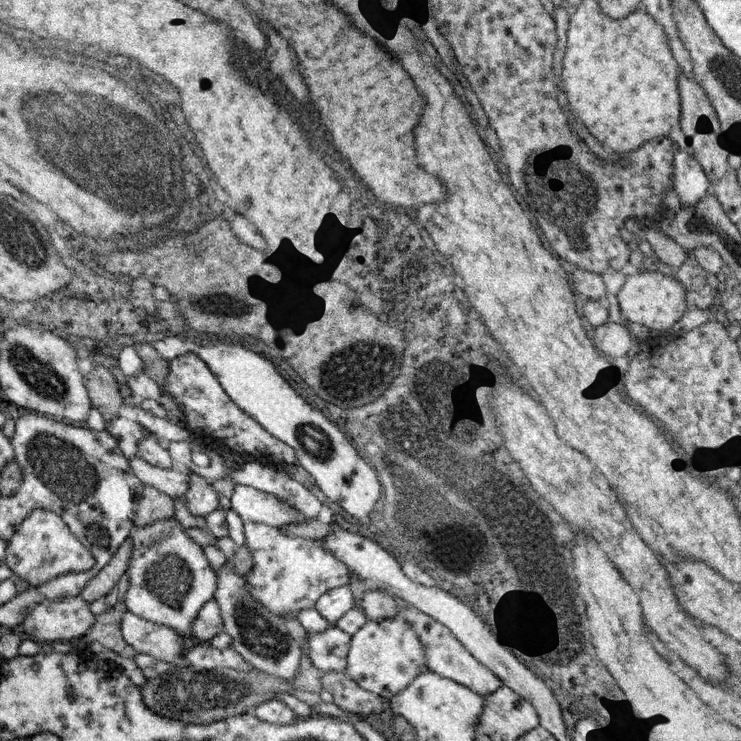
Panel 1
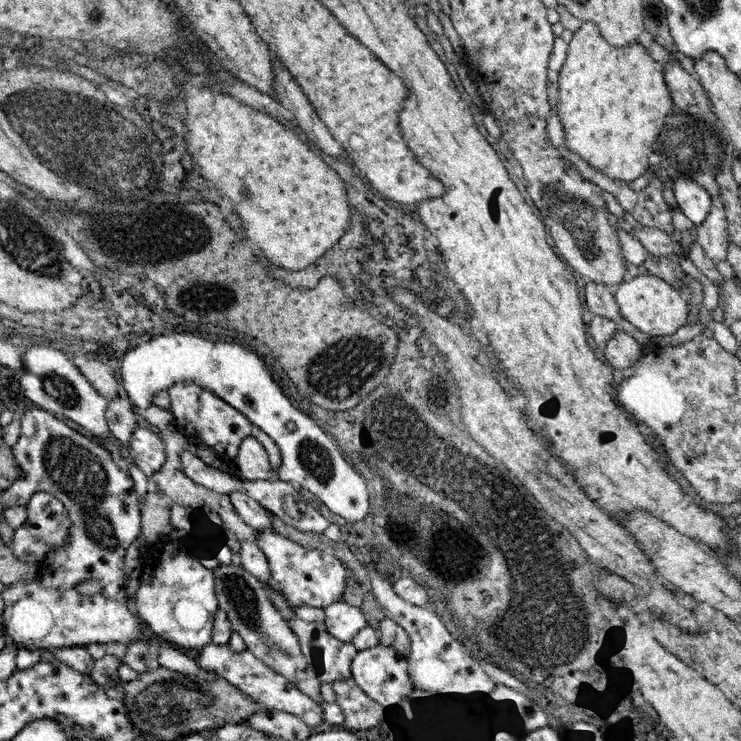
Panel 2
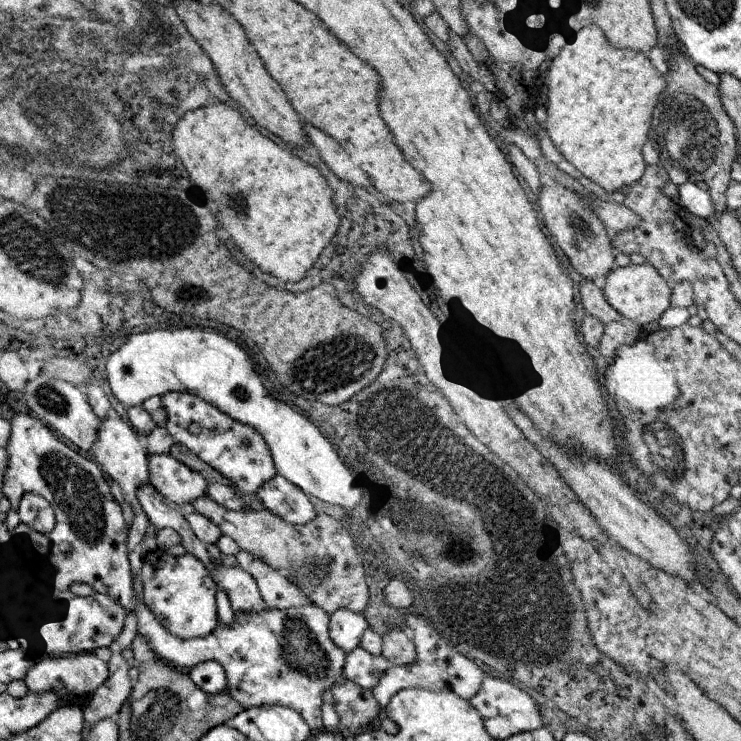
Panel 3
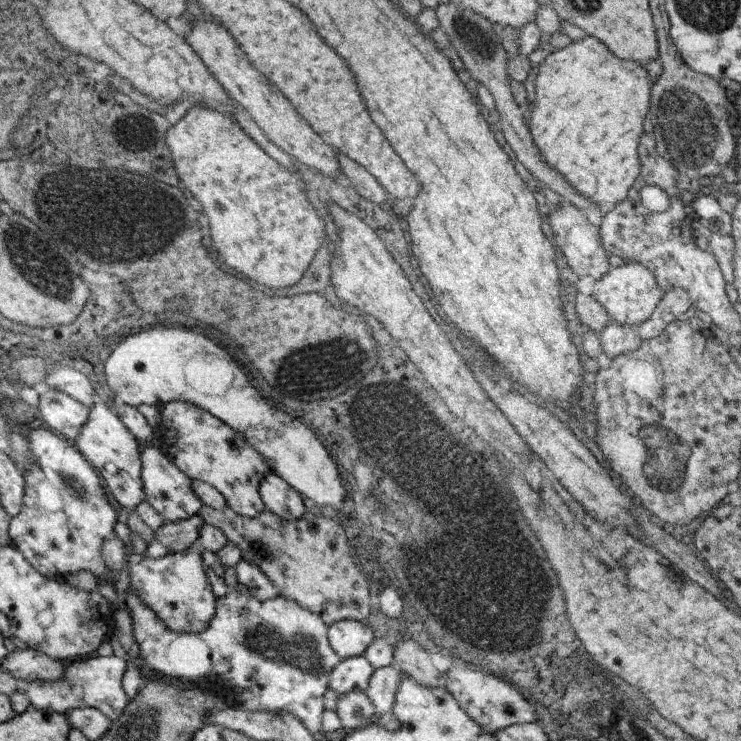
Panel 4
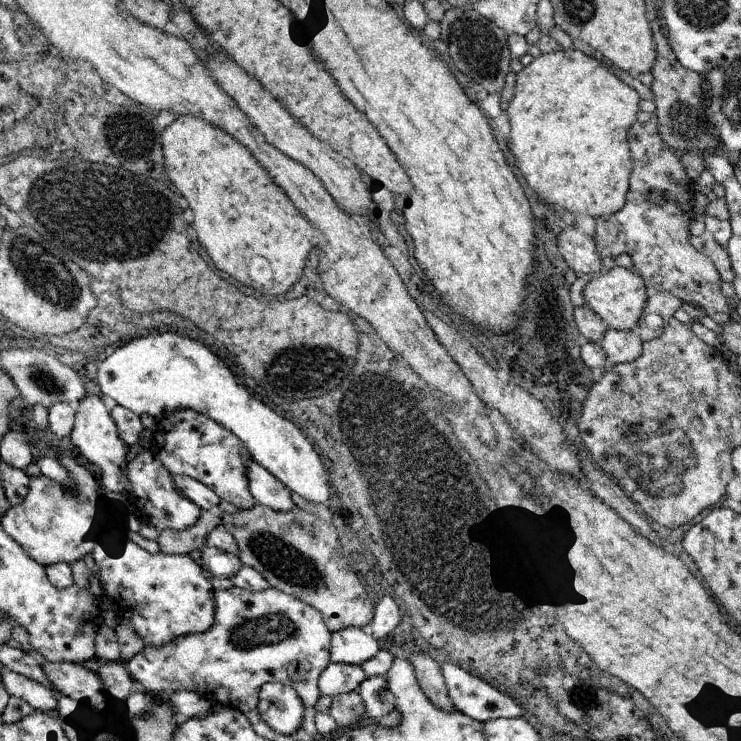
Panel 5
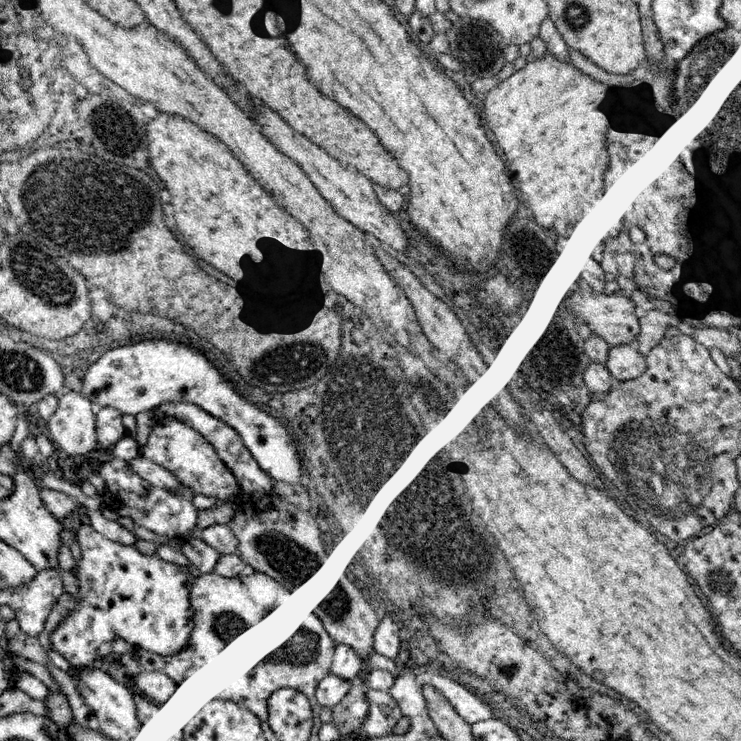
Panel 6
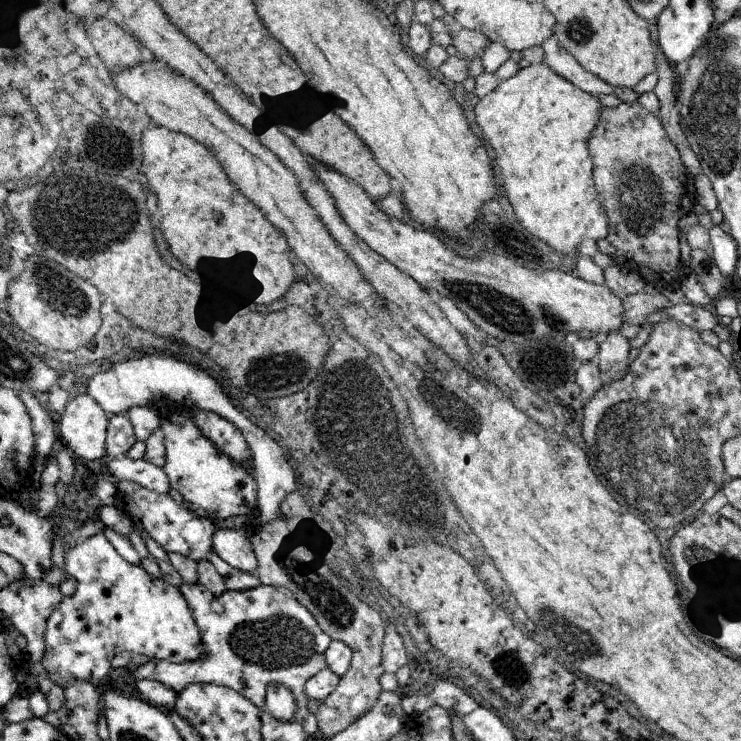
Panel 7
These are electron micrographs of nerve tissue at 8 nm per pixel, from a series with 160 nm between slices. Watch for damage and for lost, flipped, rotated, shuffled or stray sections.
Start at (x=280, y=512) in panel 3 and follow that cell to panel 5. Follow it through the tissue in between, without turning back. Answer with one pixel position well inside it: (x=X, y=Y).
(x=267, y=490)

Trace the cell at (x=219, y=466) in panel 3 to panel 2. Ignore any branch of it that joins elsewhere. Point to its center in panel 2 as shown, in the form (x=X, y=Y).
(x=204, y=418)

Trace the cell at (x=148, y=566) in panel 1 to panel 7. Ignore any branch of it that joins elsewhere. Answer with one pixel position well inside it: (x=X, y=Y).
(x=118, y=608)

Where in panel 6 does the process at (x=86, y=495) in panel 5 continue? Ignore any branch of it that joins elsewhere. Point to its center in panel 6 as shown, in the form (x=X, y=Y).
(x=22, y=521)

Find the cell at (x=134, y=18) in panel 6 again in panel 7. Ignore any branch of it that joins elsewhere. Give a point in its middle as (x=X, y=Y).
(x=119, y=50)

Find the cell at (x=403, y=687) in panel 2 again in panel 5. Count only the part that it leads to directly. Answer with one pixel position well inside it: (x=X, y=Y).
(x=337, y=680)

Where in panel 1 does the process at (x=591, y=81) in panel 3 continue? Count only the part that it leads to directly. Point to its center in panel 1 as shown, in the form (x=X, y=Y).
(x=619, y=75)

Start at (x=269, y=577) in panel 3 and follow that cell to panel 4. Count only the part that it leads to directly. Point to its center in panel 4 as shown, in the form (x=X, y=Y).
(x=251, y=578)

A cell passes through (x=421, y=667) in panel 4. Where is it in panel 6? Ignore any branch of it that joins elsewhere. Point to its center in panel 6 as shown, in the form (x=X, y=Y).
(x=461, y=736)

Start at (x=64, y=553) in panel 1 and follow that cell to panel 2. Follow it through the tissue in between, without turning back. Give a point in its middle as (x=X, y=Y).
(x=48, y=527)

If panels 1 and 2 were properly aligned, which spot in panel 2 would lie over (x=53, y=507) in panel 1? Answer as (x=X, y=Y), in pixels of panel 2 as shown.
(x=60, y=504)

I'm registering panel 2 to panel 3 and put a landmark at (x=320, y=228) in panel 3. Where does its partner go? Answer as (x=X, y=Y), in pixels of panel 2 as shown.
(x=319, y=226)

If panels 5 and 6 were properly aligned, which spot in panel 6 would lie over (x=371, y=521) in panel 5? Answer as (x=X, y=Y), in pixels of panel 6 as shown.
(x=358, y=510)

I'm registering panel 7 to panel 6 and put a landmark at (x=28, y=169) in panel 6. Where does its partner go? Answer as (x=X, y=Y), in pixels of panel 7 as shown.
(x=34, y=180)

